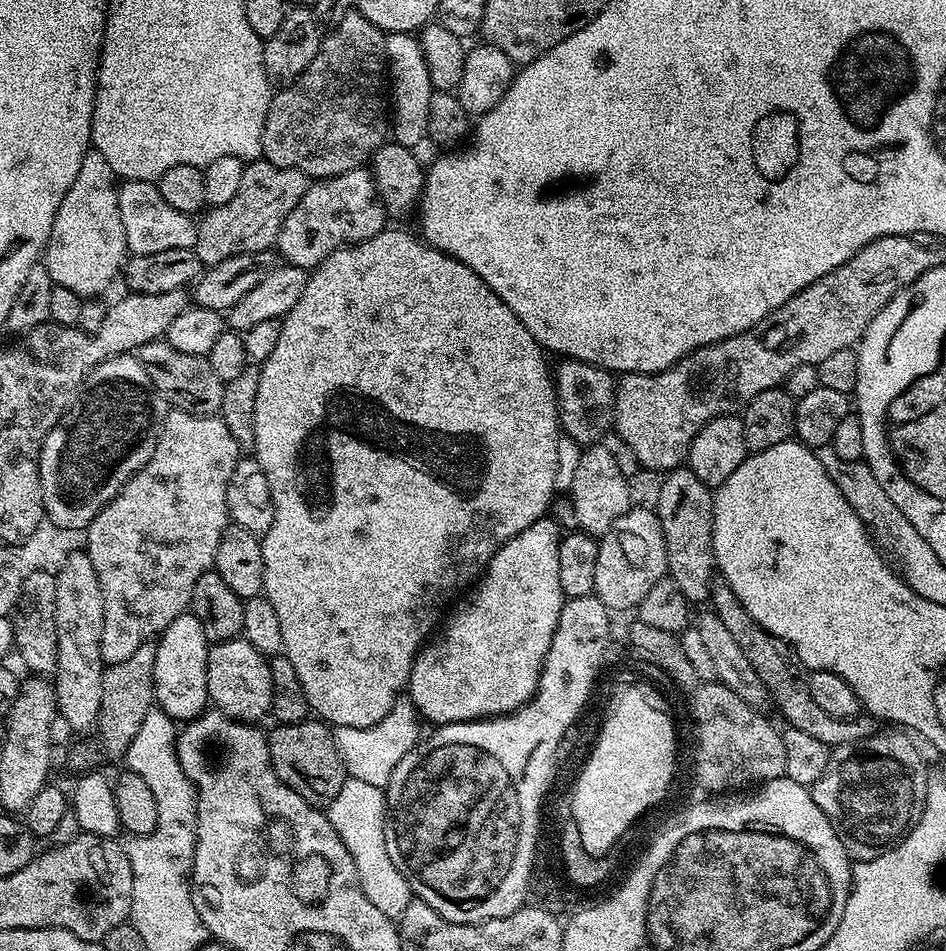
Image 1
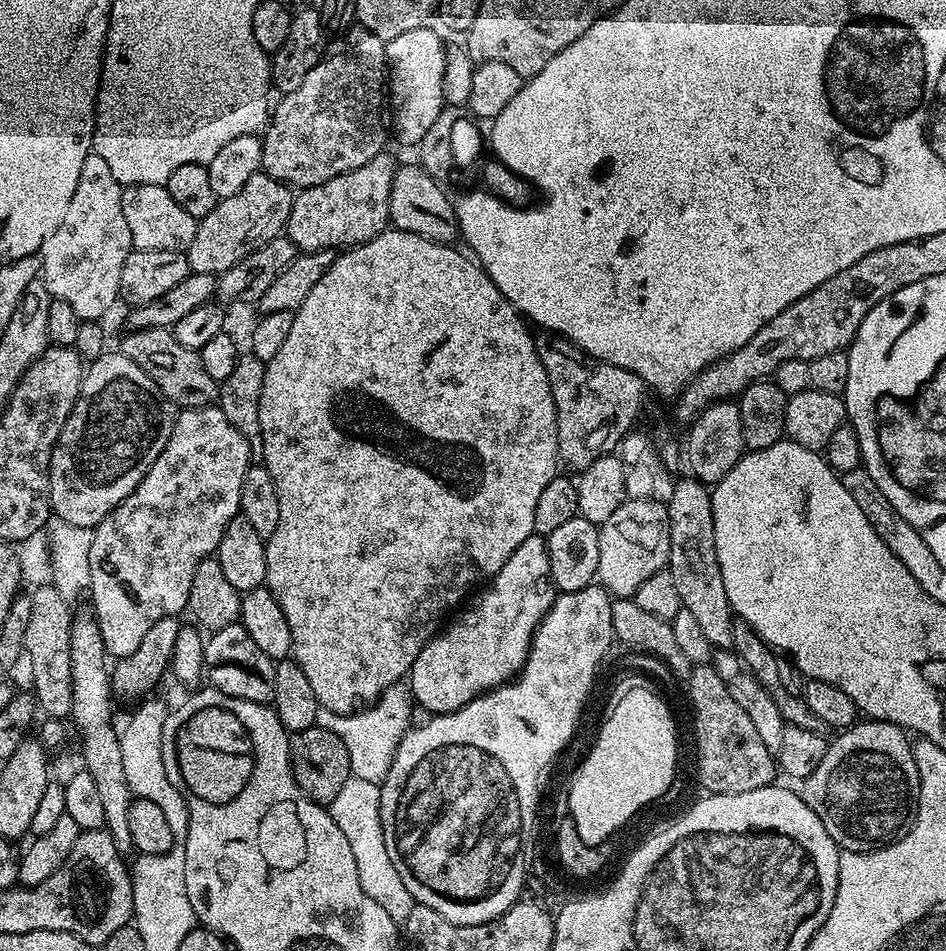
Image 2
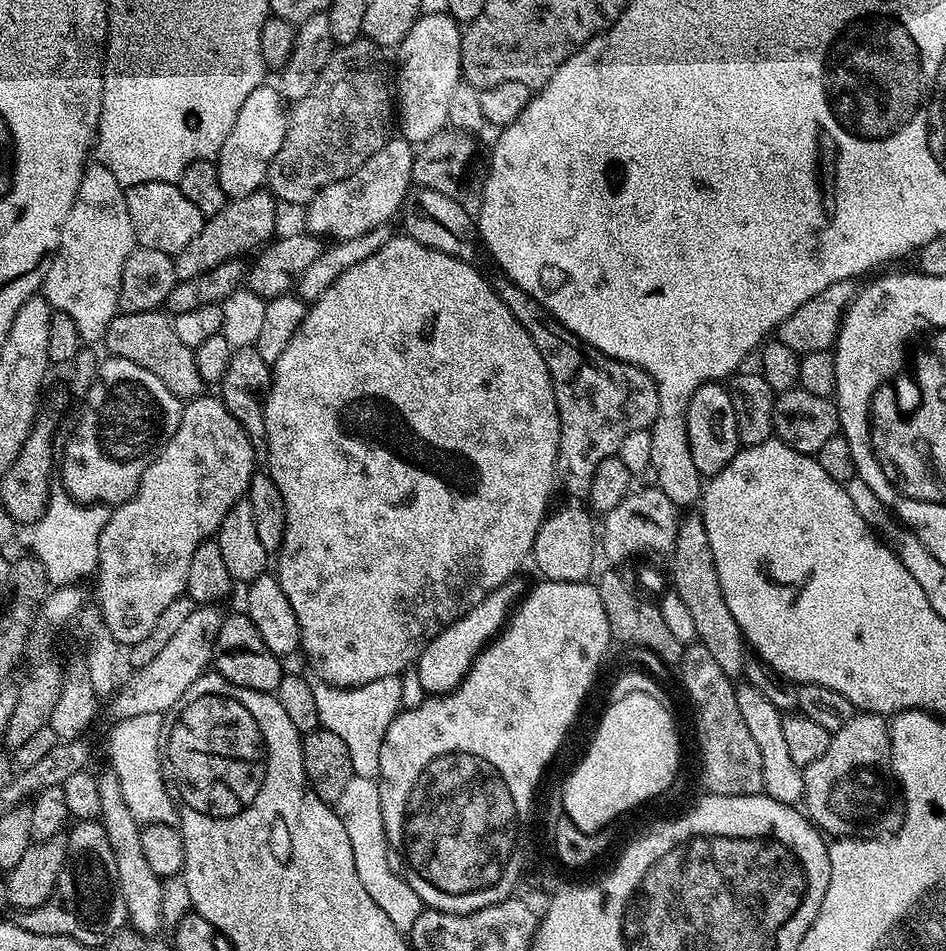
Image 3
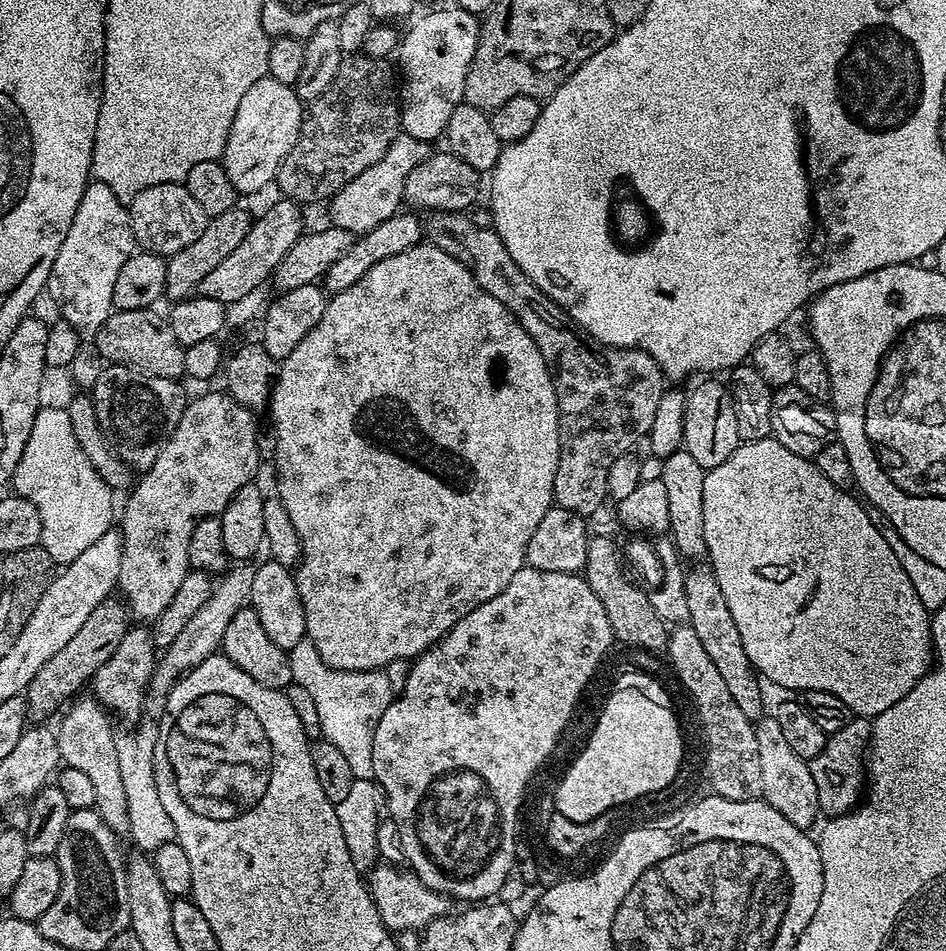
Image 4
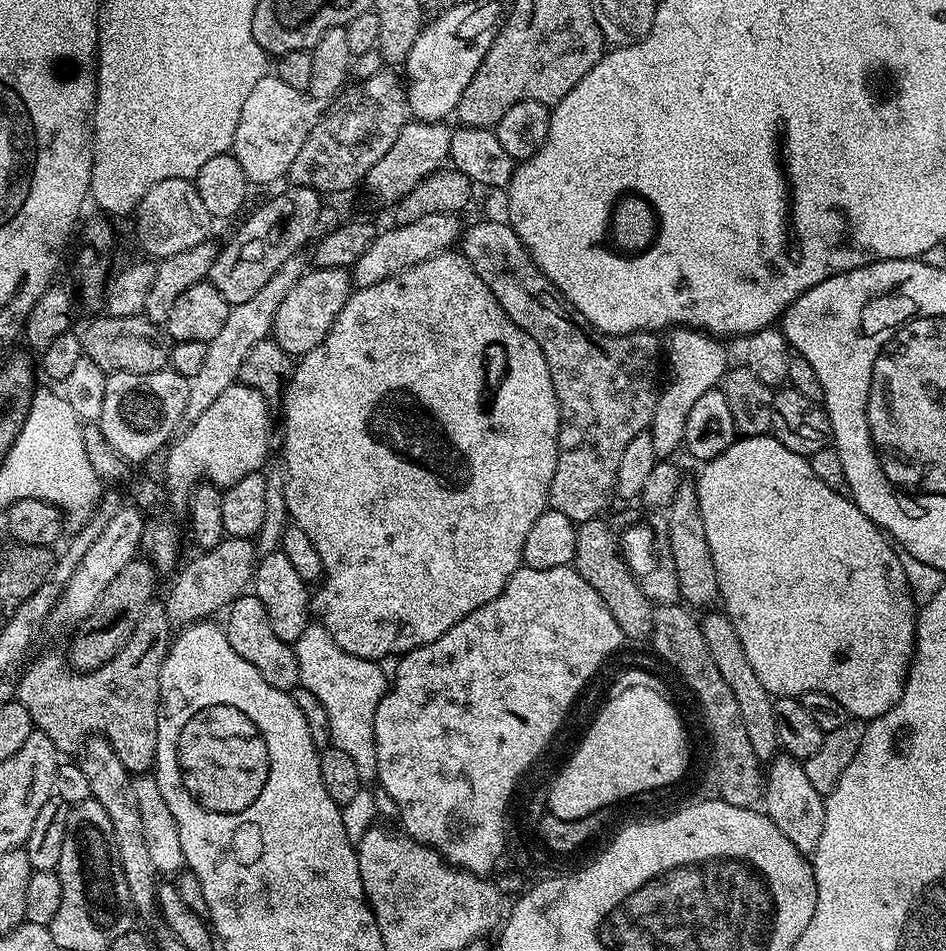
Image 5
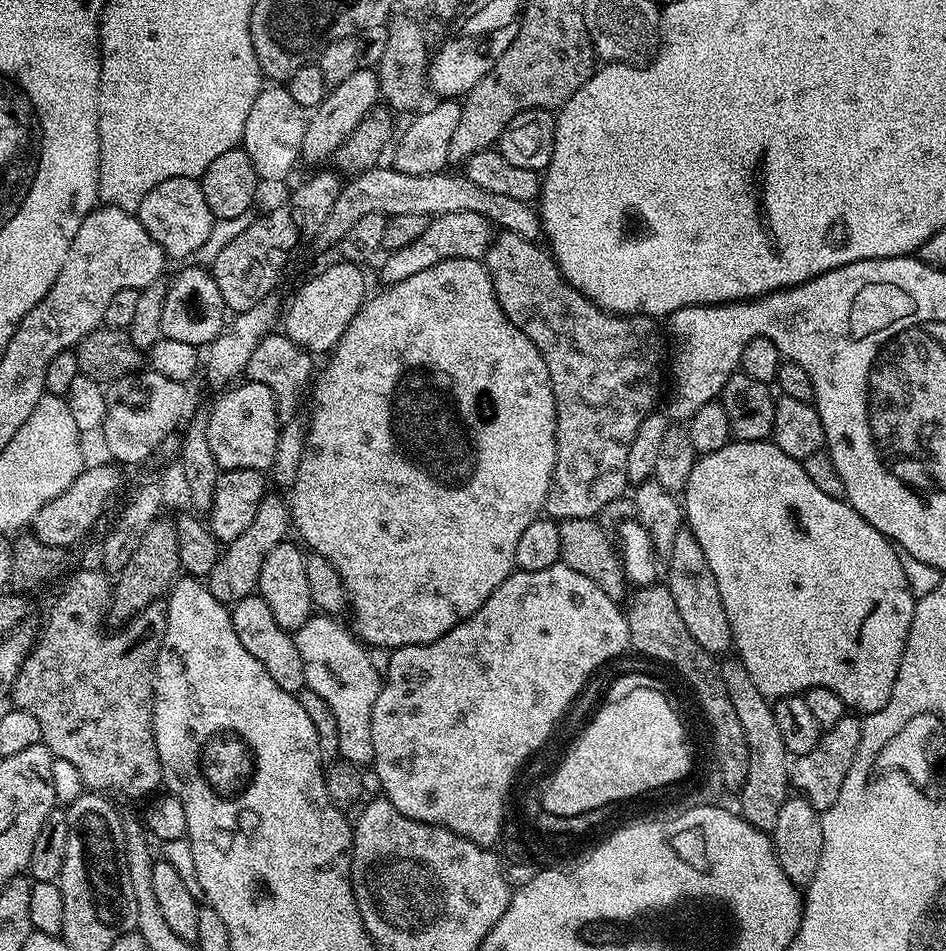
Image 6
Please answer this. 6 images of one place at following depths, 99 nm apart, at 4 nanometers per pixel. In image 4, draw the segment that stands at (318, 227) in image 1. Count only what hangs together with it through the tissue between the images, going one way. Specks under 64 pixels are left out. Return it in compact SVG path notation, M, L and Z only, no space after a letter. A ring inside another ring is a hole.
M403 134L396 136L390 150L386 150L386 154L382 154L382 158L374 162L374 166L366 166L366 170L362 170L358 178L346 182L342 190L338 190L330 197L327 207L329 206L328 212L332 215L331 223L337 224L342 230L350 230L353 234L363 234L389 220L401 211L405 203L403 187L406 178L410 175L410 170L422 163L429 155L429 141Z

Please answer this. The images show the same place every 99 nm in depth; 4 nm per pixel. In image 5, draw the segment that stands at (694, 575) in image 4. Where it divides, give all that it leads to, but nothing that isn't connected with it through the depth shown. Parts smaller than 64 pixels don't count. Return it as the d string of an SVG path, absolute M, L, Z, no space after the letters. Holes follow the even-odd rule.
M723 611L711 612L707 613L708 617L700 620L702 638L706 638L706 650L710 650L710 659L714 661L714 666L718 666L718 674L722 674L726 686L730 686L730 691L734 693L754 754L761 762L771 761L780 748L778 729L774 723L774 697L768 693L766 686L762 686L762 682L758 682L758 674L754 674L750 661L746 659L746 650L742 650L742 642L738 638L738 630L734 630L734 622L730 622Z

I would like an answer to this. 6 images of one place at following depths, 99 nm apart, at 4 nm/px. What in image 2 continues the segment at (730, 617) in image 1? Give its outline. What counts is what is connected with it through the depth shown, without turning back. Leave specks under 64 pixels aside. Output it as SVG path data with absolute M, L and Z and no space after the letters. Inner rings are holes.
M733 619L732 625L734 626L734 638L731 651L740 655L742 662L746 662L750 674L754 674L754 678L758 678L758 682L762 682L762 690L766 690L766 694L770 694L770 698L774 698L774 706L778 706L778 714L782 714L785 724L802 726L802 730L824 732L825 726L822 718L810 714L810 706L806 706L805 677L801 676L791 659L765 642L745 620Z

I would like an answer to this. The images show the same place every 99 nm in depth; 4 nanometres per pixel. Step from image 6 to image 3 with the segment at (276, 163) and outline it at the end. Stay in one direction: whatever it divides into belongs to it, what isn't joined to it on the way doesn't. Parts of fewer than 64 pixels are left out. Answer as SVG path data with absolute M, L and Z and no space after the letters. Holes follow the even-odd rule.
M271 83L259 84L242 102L242 110L238 110L238 118L234 118L234 130L226 134L226 142L222 142L222 150L214 157L214 163L218 170L218 182L222 184L222 190L228 200L246 198L246 194L254 194L265 187L268 178L268 167L278 154L278 146L282 146L282 138L286 138L286 126L288 125L289 105L286 103L284 95L281 94L279 87L270 86Z

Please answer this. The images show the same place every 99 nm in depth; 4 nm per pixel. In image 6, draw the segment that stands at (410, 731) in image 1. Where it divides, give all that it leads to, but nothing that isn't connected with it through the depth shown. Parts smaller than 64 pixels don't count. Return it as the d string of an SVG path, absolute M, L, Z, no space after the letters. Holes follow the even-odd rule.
M314 614L294 635L298 654L302 654L304 663L305 685L329 704L334 722L338 722L339 759L357 766L368 766L374 758L372 715L374 702L378 702L382 672L368 657L369 649L340 622L331 616Z

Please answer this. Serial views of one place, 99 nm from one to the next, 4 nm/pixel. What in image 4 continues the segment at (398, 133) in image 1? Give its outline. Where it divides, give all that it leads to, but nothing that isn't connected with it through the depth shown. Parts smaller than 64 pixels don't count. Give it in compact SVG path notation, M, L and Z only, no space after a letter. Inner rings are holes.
M458 6L436 8L419 16L411 21L408 33L405 31L400 37L398 72L404 75L400 126L405 136L435 142L443 137L450 114L463 101L466 74L480 37L481 21Z

